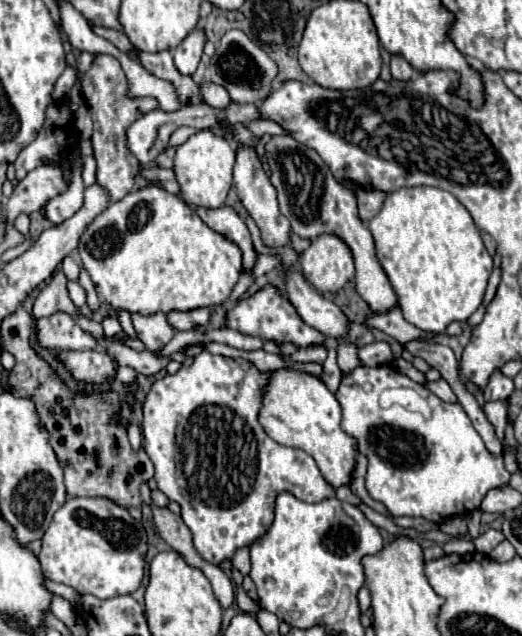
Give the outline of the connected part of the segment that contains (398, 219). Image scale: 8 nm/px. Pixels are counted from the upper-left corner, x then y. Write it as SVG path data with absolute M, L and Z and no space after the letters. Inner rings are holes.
M430 186L400 188L388 194L382 210L368 222L368 228L374 236L376 258L398 294L400 310L410 324L426 332L444 332L454 320L466 322L482 304L488 276L492 272L492 258L482 244L470 212L450 192Z

